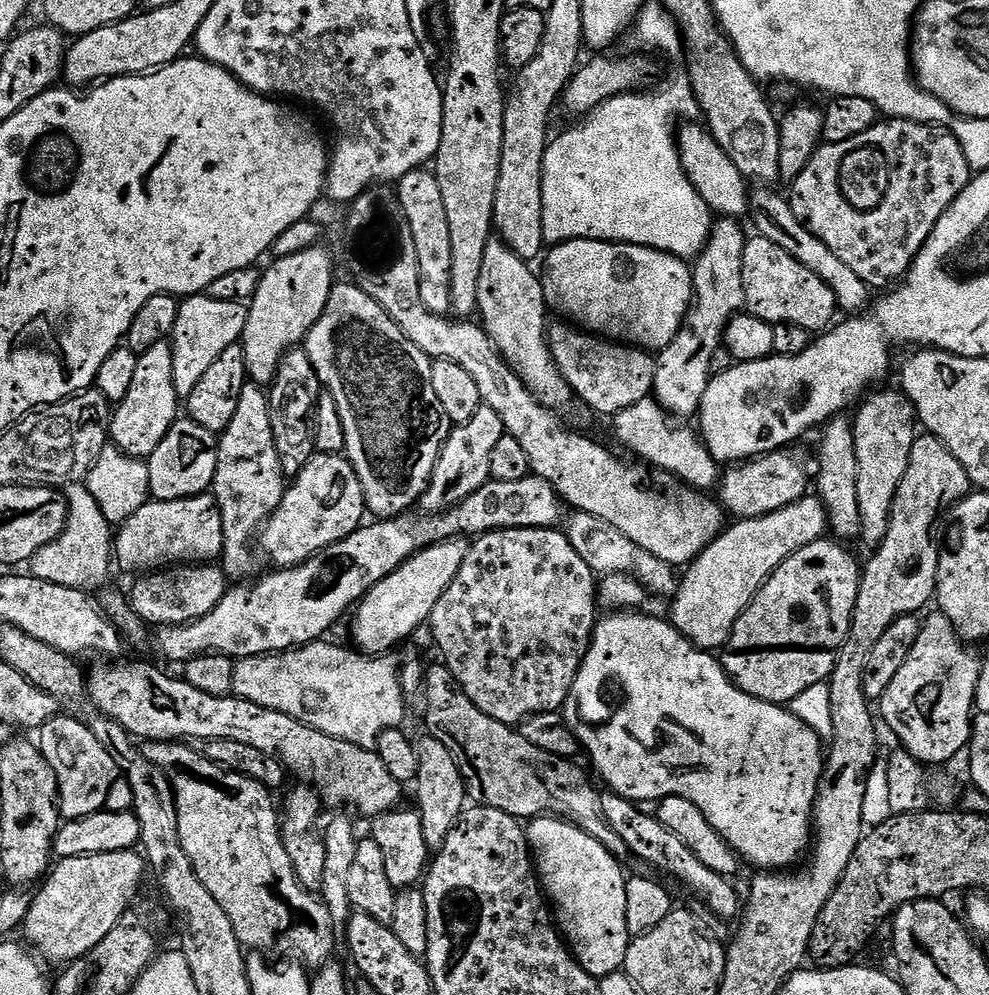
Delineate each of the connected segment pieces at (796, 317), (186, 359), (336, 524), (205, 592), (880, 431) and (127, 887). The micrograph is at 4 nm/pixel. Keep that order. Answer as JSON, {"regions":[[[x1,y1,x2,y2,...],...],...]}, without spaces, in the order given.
{"regions":[[[759,234,753,237,745,243,742,258,742,286,746,290,744,308,747,315,757,316,771,325,793,323,794,326,804,327,808,333,823,333,838,316,834,290,830,290,818,274,802,266,802,262,790,258,782,246,774,246,770,238]],[[207,294,187,297,178,310,176,325,170,337,174,354,174,388,182,398,187,398,205,376,206,370,218,362,220,355,230,346,240,344,246,330,248,304,218,302]],[[321,451,285,487,282,502,268,517,262,529,264,552,277,569,305,564,354,534,365,523,364,516,362,482,358,482,358,474,347,455]],[[212,564,173,566,141,575,130,591,130,603,145,625,189,624,214,610,230,587,223,567]],[[884,388,881,392,869,391,859,401,855,409,857,410,856,416,854,415,852,420,854,450,858,450,858,514,862,514,862,530,859,539,865,540,870,546,869,549,872,550,880,547,886,538,886,530,890,530,890,514,894,506,894,498,898,494,898,486,902,486,906,466,910,466,910,450,918,435,918,417,915,406,908,401,903,391,893,388]],[[118,850,106,854,57,859,54,867,47,873,40,893,35,893,24,919,22,932,28,935,27,943,45,961,48,959,52,964,67,966,74,960,81,960,87,952,94,950,94,946,98,946,98,942,102,942,102,938,106,938,106,934,110,934,110,930,114,930,114,926,118,926,121,918,133,907,132,899,144,880,144,872,146,876,146,861,136,850]]]}

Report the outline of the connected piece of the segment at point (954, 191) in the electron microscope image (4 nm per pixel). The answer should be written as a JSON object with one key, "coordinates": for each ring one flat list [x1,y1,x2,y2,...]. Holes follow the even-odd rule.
{"coordinates":[[889,119,878,122,875,127,866,130,866,134,858,134,858,138,837,144,821,143,806,170,791,181,790,203,798,222,802,222,802,226,806,226,814,238,826,242,826,246,830,246,830,250,834,250,834,254,838,254,838,258,842,258,842,262,846,262,846,266,850,266,850,270,854,270,854,274,858,274,869,289,888,290,912,269,914,258,930,238,938,218,942,218,958,194,962,194,973,175,960,145,960,136,953,129,915,124,906,119],[856,155,860,155,860,185,856,188,857,193,844,192,844,172,855,166]]}

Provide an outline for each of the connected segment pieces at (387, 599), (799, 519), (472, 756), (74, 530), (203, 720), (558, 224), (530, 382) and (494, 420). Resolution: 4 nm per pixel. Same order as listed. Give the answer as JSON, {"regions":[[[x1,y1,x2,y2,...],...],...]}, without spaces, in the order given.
{"regions":[[[464,538,432,544,416,552,402,567,394,570,394,574,371,588,363,600,355,605,351,617,355,647,369,656,383,656,396,650,407,636,414,635,420,624,427,625,432,619,434,606,438,606,438,598,446,594,446,586,454,582,454,574,462,570,469,547,469,541]],[[809,494,762,518,729,523,702,554,687,565,675,596,671,597,670,623,696,648,720,650,727,645,734,622,750,606,768,576,802,546,821,539,828,528,828,515,819,496]],[[437,662,433,668,429,667,425,671,422,707,424,707,424,718,428,722,427,731,442,741,454,754,460,773,464,776,468,800,473,805,502,810,502,814,510,814,521,822,531,822,541,816,555,814,559,819,577,824,586,834,602,842,602,846,606,846,611,856,624,858,629,855,626,842,618,838,606,814,602,814,601,793,596,792,595,786,588,781,587,774,579,772,571,764,573,762,571,759,542,750,534,746,534,742,526,742,526,738,522,738,520,731,513,725,498,722,490,718,490,714,482,714,482,710,478,710,478,706,474,706,474,702,466,698,462,686,456,681,447,664]],[[73,482,67,485,68,517,62,534,53,544,42,546,38,554,34,554,30,561,30,574,35,580,50,582,67,588,79,588,81,590,101,589,108,578,108,571,114,568,114,528,108,523,108,519,98,510,98,502,94,502,94,494,90,494,87,483]],[[100,662,86,680,86,696,97,713,114,718,133,738,141,741,207,742,225,740,254,746,284,763,289,773,297,772,320,793,323,803,357,808,367,818,375,818,401,807,406,792,386,770,382,758,371,748,359,748,345,740,322,734,278,710,266,710,235,694,215,696,190,686,179,675,167,676,152,664]],[[680,74,680,76,674,77,668,85,666,84,649,91,647,94,625,92,622,96,610,98,605,104,588,113,586,119,581,123,585,123,581,128,572,128,569,132,562,133,557,140,555,137,549,143,542,166,542,230,544,231,545,245,555,246,571,240,610,240,618,244,646,246,659,252,669,252,672,256,681,258,688,258,688,255,691,257,697,251,698,240,696,244,696,236,700,236,699,238,707,237,710,231,710,213,705,208,698,190,694,190,690,178,684,173,684,167,680,161,680,150,676,146,674,129,681,118,695,117,692,115,697,115,698,105,687,75]],[[493,238,482,258,476,306,482,327,495,344,496,351,515,368,525,386,545,408,557,410,573,403,574,393,552,360,544,324,544,286,541,277,532,273,532,268,529,261,518,258,503,240]],[[480,407,470,418,470,422,457,424,449,431,448,440,440,450,440,457,434,466,434,474,430,478,428,488,418,505,424,514,444,512,455,504,461,504,474,490,488,483,492,471,490,470,490,454,494,446,498,446,498,438,505,436,502,418,492,408]]]}

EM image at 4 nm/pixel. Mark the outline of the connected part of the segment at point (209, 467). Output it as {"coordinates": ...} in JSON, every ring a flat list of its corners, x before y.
{"coordinates":[[191,418,177,419,166,438,162,438,162,446,154,450,146,463,152,500,185,500,191,496,205,495,211,489,218,466,217,433,206,430,206,426,198,426,198,422]]}

